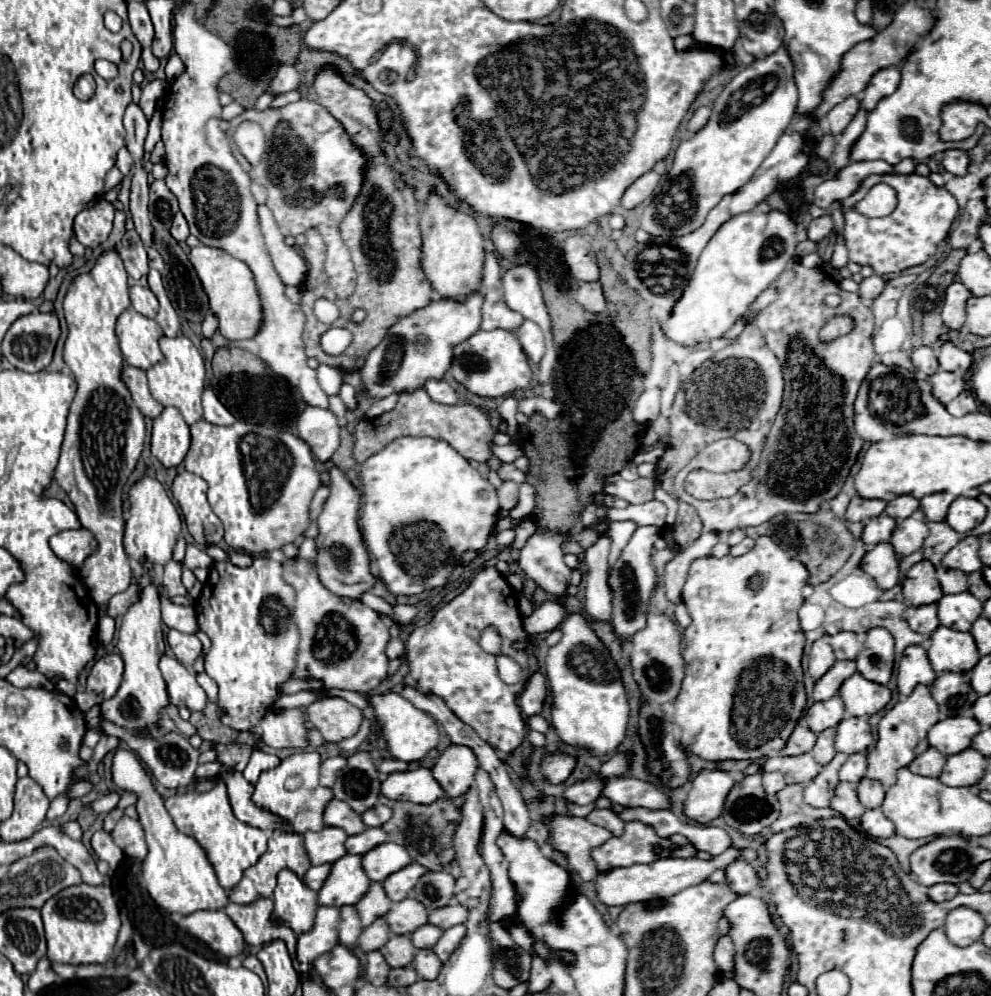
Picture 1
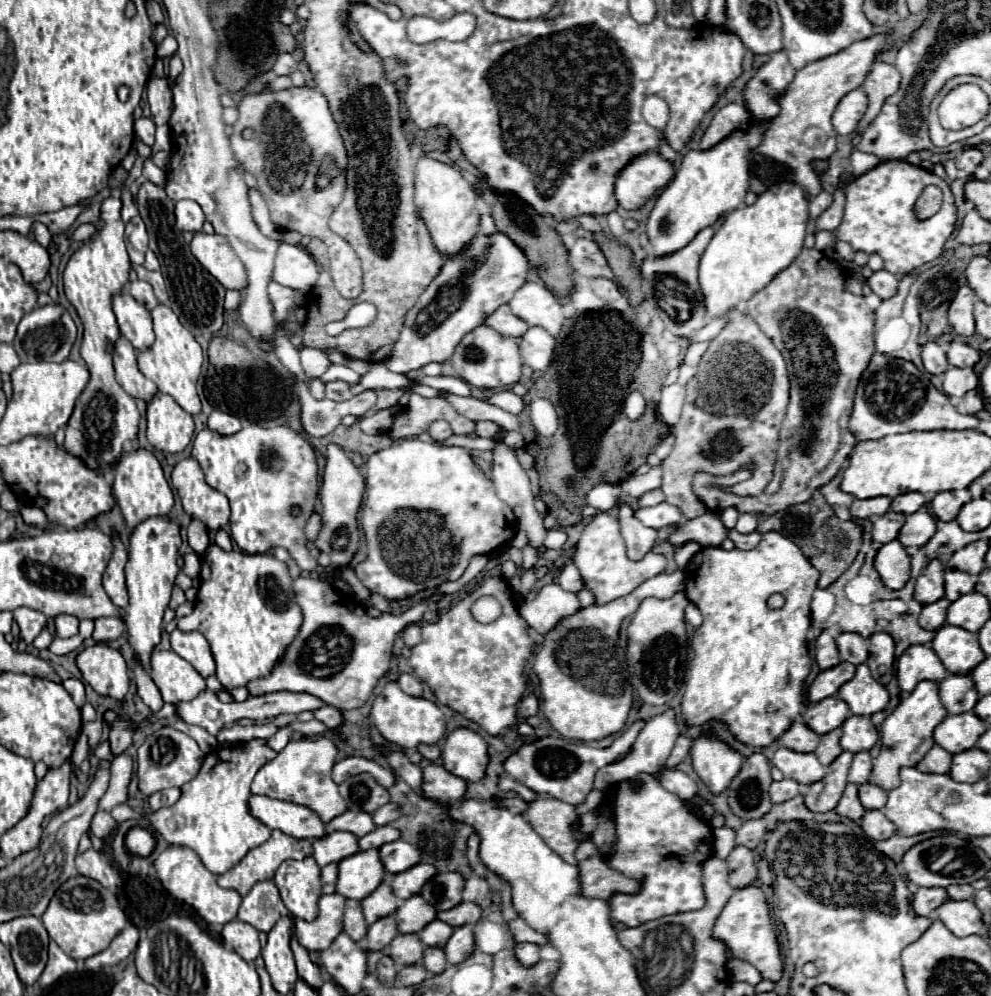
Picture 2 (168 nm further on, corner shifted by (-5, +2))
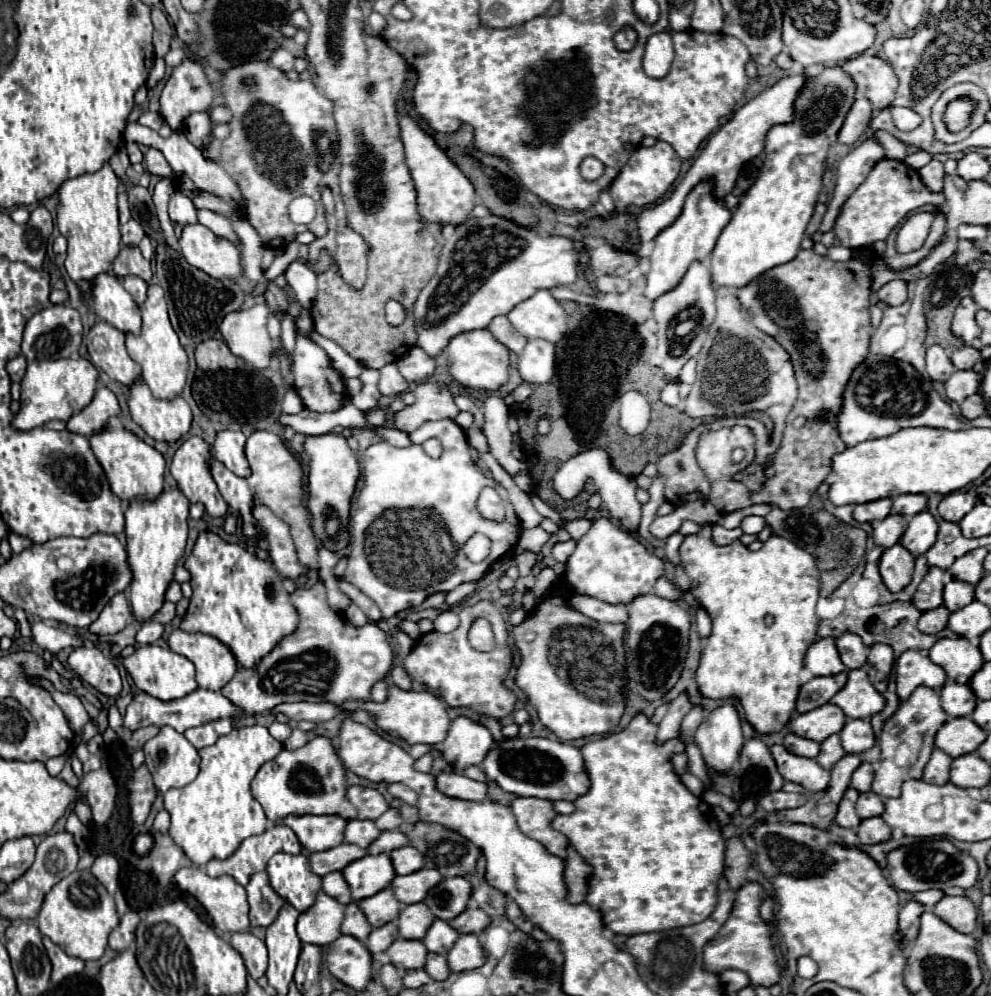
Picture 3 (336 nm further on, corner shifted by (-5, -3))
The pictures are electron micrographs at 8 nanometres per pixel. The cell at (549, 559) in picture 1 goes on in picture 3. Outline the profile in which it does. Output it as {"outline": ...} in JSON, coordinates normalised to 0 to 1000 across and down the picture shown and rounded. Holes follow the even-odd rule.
{"outline":[[[493,398],[487,404],[487,416],[489,416],[489,438],[495,450],[495,456],[502,460],[502,464],[514,474],[520,476],[532,466],[528,462],[522,462],[516,458],[516,432],[512,430],[514,422],[514,410],[506,398]]]}

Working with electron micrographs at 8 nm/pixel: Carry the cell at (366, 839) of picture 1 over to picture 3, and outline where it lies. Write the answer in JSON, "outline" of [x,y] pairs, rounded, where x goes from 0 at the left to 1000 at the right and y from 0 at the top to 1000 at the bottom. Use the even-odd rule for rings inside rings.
{"outline":[[[395,833],[395,835],[384,835],[384,839],[370,851],[372,857],[393,857],[395,853],[401,853],[401,851],[407,851],[411,849],[413,843],[407,835],[403,833]]]}

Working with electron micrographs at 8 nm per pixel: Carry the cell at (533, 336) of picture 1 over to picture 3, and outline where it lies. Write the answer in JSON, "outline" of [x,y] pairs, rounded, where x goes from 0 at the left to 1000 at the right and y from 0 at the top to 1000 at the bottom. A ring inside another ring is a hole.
{"outline":[[[534,341],[524,355],[522,371],[534,386],[552,386],[560,376],[560,347],[550,341]]]}

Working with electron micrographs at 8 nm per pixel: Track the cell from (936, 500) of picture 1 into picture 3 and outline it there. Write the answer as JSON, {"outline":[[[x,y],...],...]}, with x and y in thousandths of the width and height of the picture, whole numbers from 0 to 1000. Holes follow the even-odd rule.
{"outline":[[[960,494],[948,506],[948,516],[952,522],[968,524],[984,508],[984,498],[980,494]]]}

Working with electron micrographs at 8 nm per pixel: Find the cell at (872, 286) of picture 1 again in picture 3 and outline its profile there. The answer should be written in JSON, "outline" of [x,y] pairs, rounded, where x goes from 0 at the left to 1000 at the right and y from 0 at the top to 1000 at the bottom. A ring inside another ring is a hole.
{"outline":[[[899,281],[887,293],[887,301],[897,307],[909,307],[915,301],[915,283],[913,281]]]}

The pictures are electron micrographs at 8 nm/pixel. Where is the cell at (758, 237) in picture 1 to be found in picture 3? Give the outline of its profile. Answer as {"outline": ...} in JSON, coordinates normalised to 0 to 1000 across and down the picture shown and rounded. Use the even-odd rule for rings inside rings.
{"outline":[[[826,66],[812,76],[814,82],[802,98],[800,120],[782,124],[774,133],[766,177],[748,197],[738,223],[730,229],[717,253],[717,275],[724,287],[748,289],[772,271],[798,263],[808,249],[806,245],[830,187],[839,145],[845,141],[855,110],[865,100],[863,82],[849,66]]]}

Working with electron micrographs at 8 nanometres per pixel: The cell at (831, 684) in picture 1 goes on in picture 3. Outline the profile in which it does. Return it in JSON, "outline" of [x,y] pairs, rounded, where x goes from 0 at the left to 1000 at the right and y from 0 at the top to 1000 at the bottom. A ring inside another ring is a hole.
{"outline":[[[847,675],[843,679],[818,681],[806,693],[804,715],[816,715],[820,711],[835,707],[841,701],[841,697],[853,689],[853,685],[855,685],[855,675]]]}

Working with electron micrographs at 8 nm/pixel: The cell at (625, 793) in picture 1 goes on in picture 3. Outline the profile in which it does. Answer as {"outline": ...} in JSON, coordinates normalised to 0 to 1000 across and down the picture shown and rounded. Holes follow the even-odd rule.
{"outline":[[[693,775],[693,777],[689,777],[689,779],[687,779],[687,783],[689,783],[689,787],[691,787],[691,789],[701,797],[701,799],[705,799],[705,797],[711,793],[711,791],[709,791],[709,787],[707,787],[707,783],[705,783],[705,781],[701,781],[701,779],[699,779],[699,777],[695,777],[695,775]]]}

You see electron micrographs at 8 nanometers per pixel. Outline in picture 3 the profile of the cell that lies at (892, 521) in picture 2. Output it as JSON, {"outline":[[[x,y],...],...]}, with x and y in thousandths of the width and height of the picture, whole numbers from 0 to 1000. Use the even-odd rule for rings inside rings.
{"outline":[[[897,516],[895,520],[883,524],[881,530],[883,530],[881,544],[897,550],[897,548],[903,548],[911,538],[911,532],[915,530],[915,520],[911,520],[909,516]]]}

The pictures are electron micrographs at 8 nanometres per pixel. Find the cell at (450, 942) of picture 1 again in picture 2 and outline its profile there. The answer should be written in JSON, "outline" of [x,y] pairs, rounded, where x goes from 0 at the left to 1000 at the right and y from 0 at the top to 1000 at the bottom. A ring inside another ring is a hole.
{"outline":[[[465,929],[463,933],[459,933],[451,949],[447,951],[447,955],[449,955],[451,965],[457,969],[469,965],[477,957],[477,931]]]}

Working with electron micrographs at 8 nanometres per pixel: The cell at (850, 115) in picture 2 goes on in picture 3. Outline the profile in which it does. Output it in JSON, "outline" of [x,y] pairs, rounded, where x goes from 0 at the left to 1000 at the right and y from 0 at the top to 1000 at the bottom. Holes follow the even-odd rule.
{"outline":[[[867,98],[863,100],[859,112],[855,114],[853,118],[853,124],[847,133],[847,143],[849,145],[863,145],[875,131],[877,122],[879,122],[879,116],[881,116],[881,108],[879,108],[879,102],[875,102],[875,98]]]}

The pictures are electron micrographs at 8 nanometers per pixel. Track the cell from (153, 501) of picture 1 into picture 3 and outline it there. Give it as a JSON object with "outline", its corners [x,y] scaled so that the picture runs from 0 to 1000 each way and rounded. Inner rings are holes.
{"outline":[[[112,426],[104,428],[104,432],[90,438],[94,454],[102,464],[112,492],[128,504],[136,500],[158,500],[164,494],[164,474],[166,474],[166,460],[154,448],[146,446],[140,438],[126,430],[114,430]]]}

